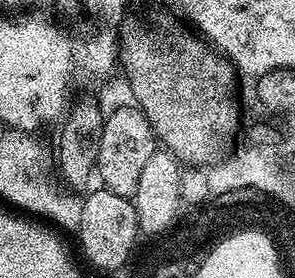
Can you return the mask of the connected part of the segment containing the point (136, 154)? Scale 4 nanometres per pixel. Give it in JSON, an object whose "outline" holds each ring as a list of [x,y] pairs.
{"outline":[[[134,103],[123,105],[106,114],[101,131],[100,150],[96,167],[102,188],[113,191],[113,195],[134,198],[137,182],[145,162],[157,151],[157,138],[147,116]]]}

